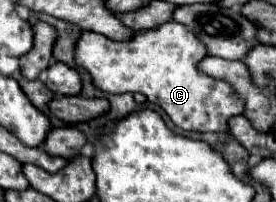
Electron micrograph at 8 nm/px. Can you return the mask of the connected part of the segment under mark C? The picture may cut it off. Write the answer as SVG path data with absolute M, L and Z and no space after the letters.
M167 21L155 29L135 31L135 35L129 41L111 41L103 35L81 31L79 39L75 41L75 63L83 67L97 89L105 93L143 93L147 95L147 101L159 105L169 119L185 129L185 131L227 131L227 119L233 115L243 113L243 101L233 95L231 87L225 81L217 81L209 75L203 75L197 71L197 63L207 57L205 45L195 37L193 31L189 31L185 25Z

